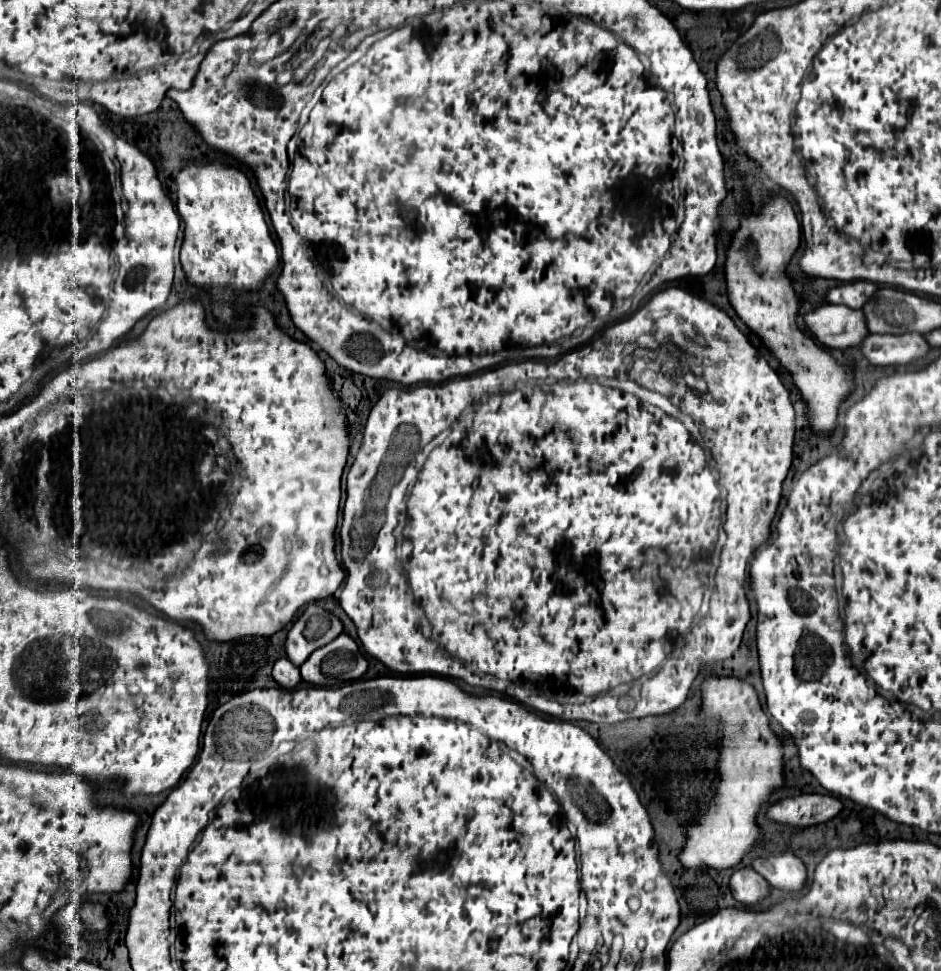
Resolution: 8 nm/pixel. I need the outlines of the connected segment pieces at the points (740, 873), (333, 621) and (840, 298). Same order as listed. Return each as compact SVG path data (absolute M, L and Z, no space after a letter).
M742 868L732 874L730 890L738 902L746 906L754 906L770 894L770 884L752 868Z
M310 604L302 616L292 624L286 638L286 652L294 666L302 666L306 658L342 634L342 622L328 610Z
M856 280L836 286L828 292L828 302L830 304L844 304L848 308L862 308L878 290L878 284L866 280Z

